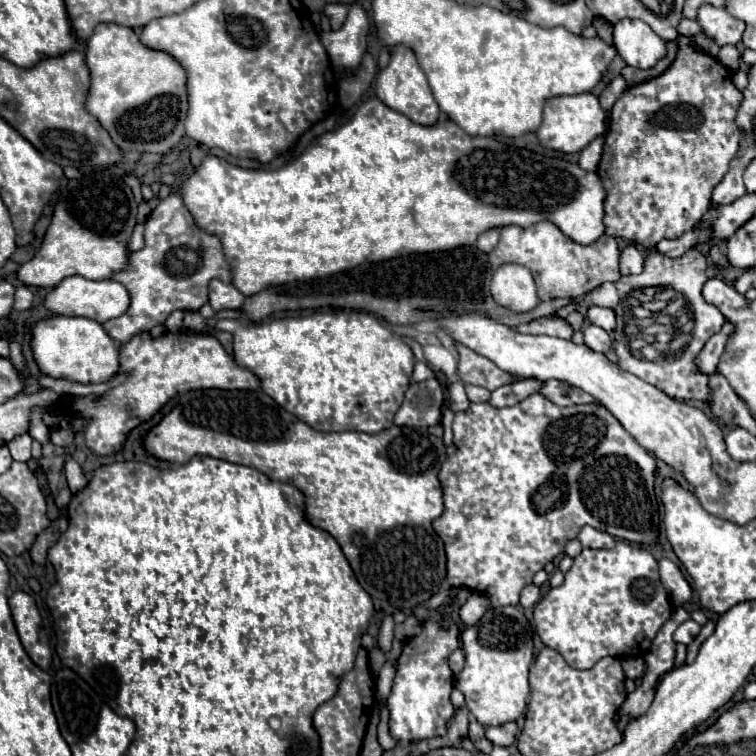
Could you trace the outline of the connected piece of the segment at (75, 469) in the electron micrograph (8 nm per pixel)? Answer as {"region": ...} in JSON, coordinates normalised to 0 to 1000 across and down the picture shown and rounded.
{"region":[[[90,608],[90,611],[87,611],[87,632],[90,632],[90,643],[93,643],[93,648],[95,648],[98,653],[111,646],[108,619],[106,619],[98,608]]]}

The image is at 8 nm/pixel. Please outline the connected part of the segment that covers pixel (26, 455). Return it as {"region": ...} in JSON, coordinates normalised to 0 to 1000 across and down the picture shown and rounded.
{"region":[[[40,574],[21,577],[16,585],[11,585],[11,595],[13,595],[16,606],[24,608],[24,611],[37,611],[40,608],[40,590],[42,590]]]}

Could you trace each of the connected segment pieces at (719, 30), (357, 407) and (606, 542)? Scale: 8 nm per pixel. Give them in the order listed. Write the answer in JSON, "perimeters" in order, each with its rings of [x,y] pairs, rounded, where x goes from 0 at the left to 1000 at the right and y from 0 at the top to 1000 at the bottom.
{"perimeters":[[[[926,8],[921,29],[926,29],[929,42],[942,50],[950,61],[960,58],[976,58],[981,53],[987,32],[960,16],[960,11],[947,8]]],[[[434,410],[434,413],[415,413],[407,418],[392,418],[392,421],[361,421],[352,429],[339,429],[339,431],[325,431],[320,434],[320,429],[315,423],[296,423],[291,421],[288,426],[291,437],[302,437],[310,442],[310,476],[315,484],[323,484],[325,489],[333,489],[333,495],[341,497],[344,503],[344,513],[360,526],[365,529],[370,537],[376,537],[384,548],[389,548],[392,553],[397,553],[399,558],[405,558],[407,563],[413,563],[415,569],[423,571],[452,571],[452,569],[474,569],[474,571],[487,571],[487,574],[500,574],[503,569],[511,569],[519,563],[519,553],[524,548],[524,542],[529,540],[529,532],[534,529],[534,519],[542,511],[545,503],[545,489],[548,489],[548,468],[542,463],[540,455],[534,455],[526,444],[521,444],[513,434],[508,434],[497,418],[487,415],[487,413],[468,413],[468,410]]],[[[772,696],[767,701],[767,706],[765,706],[765,714],[770,717],[772,725],[799,725],[799,728],[807,728],[815,720],[815,714],[807,706],[786,701],[783,696]]]]}

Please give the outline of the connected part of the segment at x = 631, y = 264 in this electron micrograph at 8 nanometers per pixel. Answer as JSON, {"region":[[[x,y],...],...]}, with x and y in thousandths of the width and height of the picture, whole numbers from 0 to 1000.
{"region":[[[831,325],[831,328],[823,331],[823,339],[820,339],[820,360],[825,365],[831,365],[831,362],[847,362],[849,360],[849,352],[852,352],[852,339],[839,325]]]}

